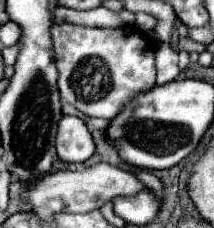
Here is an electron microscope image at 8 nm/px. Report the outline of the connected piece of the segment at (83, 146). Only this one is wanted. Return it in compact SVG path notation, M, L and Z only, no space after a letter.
M62 117L56 135L56 153L66 163L82 163L94 153L94 139L78 117Z

